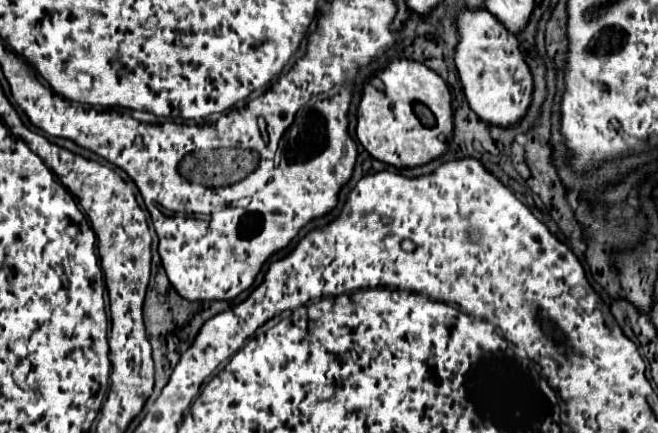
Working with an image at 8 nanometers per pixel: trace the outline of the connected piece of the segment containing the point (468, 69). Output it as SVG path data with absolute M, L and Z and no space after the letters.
M460 9L456 29L460 37L454 49L454 63L470 107L486 123L502 127L516 123L526 113L534 89L516 37L488 9Z

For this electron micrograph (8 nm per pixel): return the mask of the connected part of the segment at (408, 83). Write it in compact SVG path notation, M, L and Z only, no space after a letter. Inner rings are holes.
M392 59L386 67L372 75L360 95L356 109L356 135L362 147L374 157L394 167L418 167L446 151L446 145L440 141L440 135L452 137L452 107L450 91L438 73L426 65L410 59ZM420 101L436 117L434 127L424 127L414 115L412 105Z

